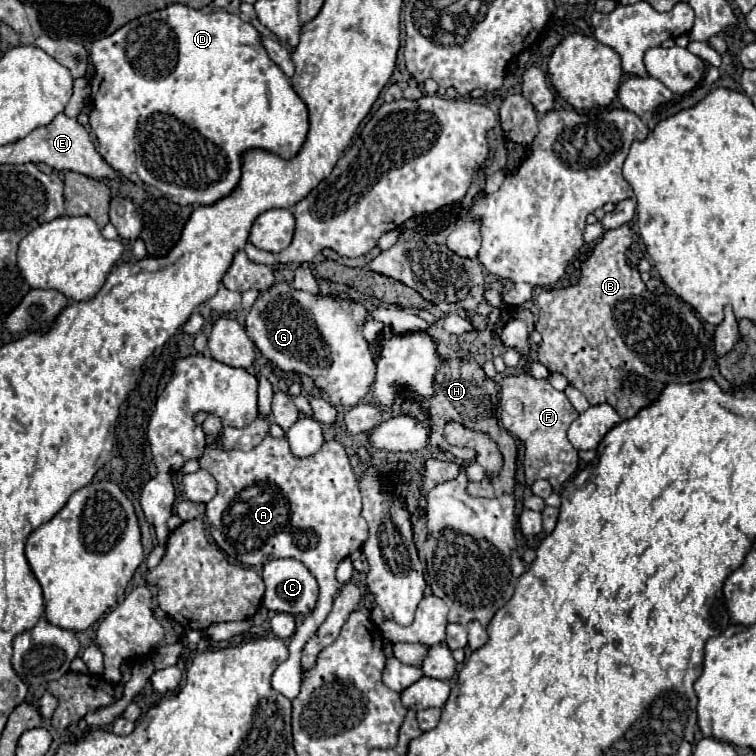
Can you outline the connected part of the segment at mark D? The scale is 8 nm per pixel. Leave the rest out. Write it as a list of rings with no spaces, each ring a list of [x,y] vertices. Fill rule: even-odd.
[[[171,4],[139,16],[115,34],[93,42],[91,60],[95,64],[97,90],[93,92],[89,124],[97,136],[99,154],[137,186],[145,184],[175,204],[211,206],[229,196],[241,180],[243,154],[249,150],[259,148],[289,160],[305,144],[309,132],[305,102],[293,92],[287,76],[265,52],[259,30],[235,14],[221,10],[205,14],[185,4]]]

